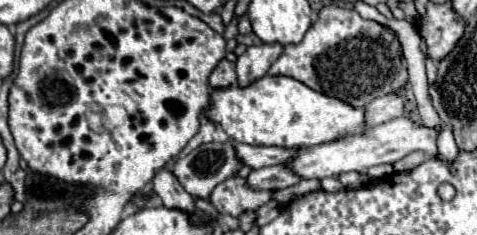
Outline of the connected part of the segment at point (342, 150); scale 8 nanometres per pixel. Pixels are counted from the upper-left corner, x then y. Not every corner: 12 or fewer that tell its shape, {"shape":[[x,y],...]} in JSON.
{"shape":[[409,117],[297,149],[303,179],[363,175],[411,151],[437,155],[435,129]]}

